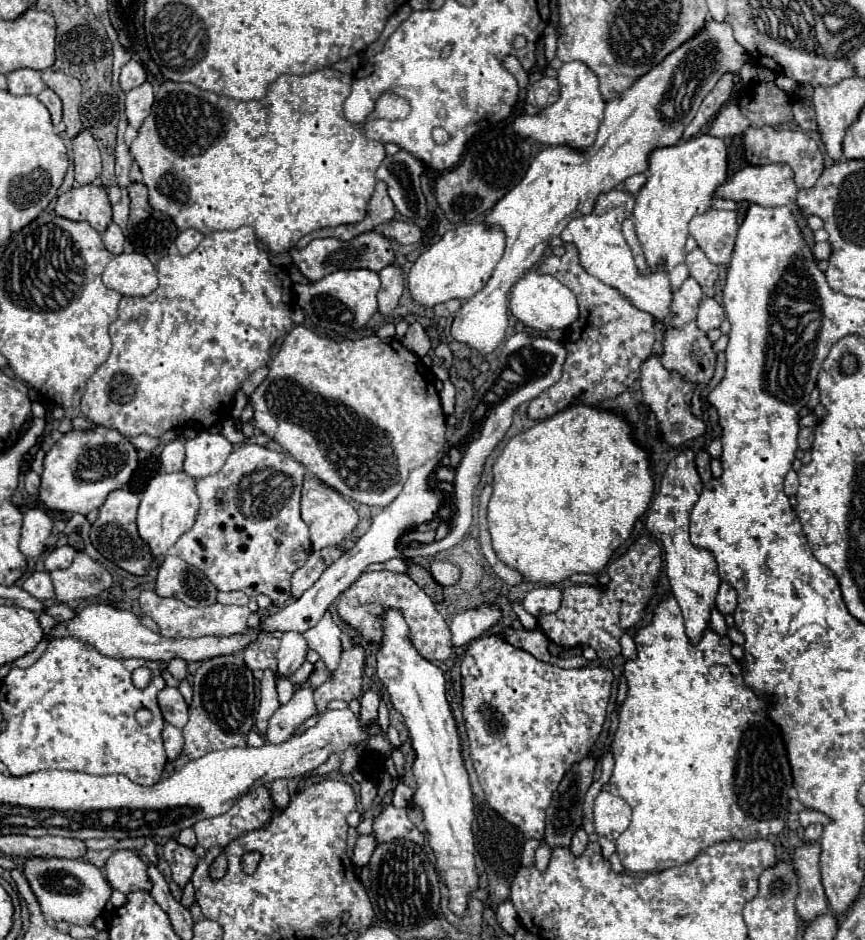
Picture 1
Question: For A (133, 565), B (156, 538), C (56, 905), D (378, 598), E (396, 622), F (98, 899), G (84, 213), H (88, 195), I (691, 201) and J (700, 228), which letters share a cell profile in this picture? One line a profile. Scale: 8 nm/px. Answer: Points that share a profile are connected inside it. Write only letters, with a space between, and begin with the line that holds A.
A
B
C F
D
E
G H
I
J

